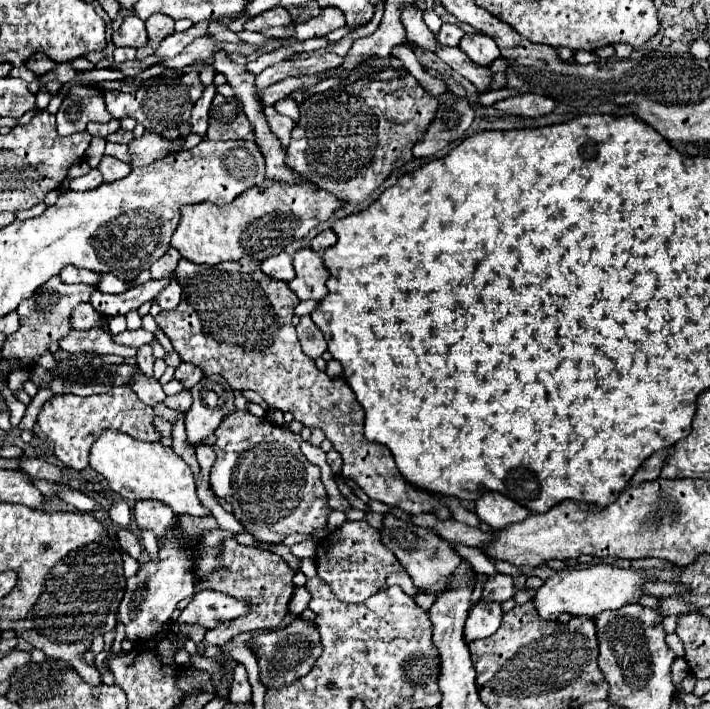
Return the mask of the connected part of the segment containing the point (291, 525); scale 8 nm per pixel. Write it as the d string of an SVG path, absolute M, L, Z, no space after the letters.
M235 410L221 422L221 426L215 430L215 436L217 442L211 448L215 450L217 460L209 476L211 488L219 498L227 500L235 508L235 518L247 528L249 534L261 542L281 544L289 534L313 534L315 530L323 530L327 526L331 506L327 504L329 498L321 482L321 470L301 452L303 438L299 434L283 430L281 426L271 424L267 418L257 418L245 410Z

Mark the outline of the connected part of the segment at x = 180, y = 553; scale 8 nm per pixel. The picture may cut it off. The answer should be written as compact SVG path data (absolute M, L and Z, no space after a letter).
M179 516L177 528L173 528L167 540L159 544L159 562L143 564L133 578L127 578L125 598L121 600L121 622L125 626L125 640L143 642L145 638L151 638L151 634L157 634L157 630L163 630L163 626L171 622L177 602L195 592L195 578L191 572L193 562L189 560L191 552L185 548L185 544L195 544L203 536L203 532L211 528L217 528L213 516Z

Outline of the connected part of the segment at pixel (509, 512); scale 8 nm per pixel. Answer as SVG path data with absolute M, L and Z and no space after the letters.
M497 492L481 494L481 498L475 500L475 508L481 522L489 524L493 530L503 530L505 526L521 522L529 516L529 510L525 510L525 506Z

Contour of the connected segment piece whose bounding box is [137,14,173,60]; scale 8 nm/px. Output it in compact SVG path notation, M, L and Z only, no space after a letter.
M153 14L153 18L147 18L147 34L149 34L149 42L137 50L137 60L143 60L147 56L151 56L157 46L161 44L161 40L169 34L173 34L173 18L165 18L163 14Z

